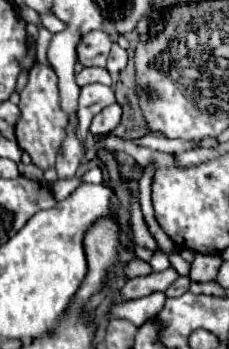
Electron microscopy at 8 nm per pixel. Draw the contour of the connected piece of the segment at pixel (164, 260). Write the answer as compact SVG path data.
M158 250L158 252L152 256L150 266L152 266L152 270L154 270L154 272L162 272L162 270L166 270L166 268L170 266L170 260L168 260L168 256L166 256L166 254L162 254L162 252Z

